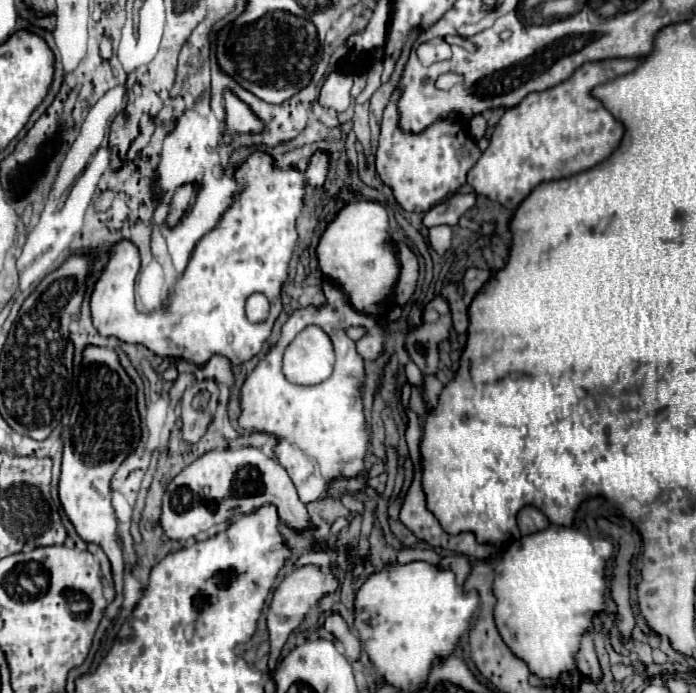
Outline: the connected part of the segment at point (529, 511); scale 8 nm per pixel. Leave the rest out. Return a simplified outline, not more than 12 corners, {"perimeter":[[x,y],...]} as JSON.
{"perimeter":[[526,506],[518,514],[524,536],[546,530],[548,518],[538,508]]}

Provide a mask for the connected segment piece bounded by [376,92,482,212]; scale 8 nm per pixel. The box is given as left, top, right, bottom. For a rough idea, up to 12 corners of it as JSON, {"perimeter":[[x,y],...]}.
{"perimeter":[[392,94],[376,150],[406,212],[460,190],[482,152],[466,122],[402,132]]}

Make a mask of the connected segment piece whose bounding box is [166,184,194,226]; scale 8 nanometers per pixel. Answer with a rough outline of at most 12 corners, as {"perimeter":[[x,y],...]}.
{"perimeter":[[184,184],[176,190],[166,226],[182,218],[194,188]]}

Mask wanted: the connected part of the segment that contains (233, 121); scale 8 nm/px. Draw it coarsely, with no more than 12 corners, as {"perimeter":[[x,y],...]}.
{"perimeter":[[226,92],[226,134],[260,132],[264,124],[234,94]]}

